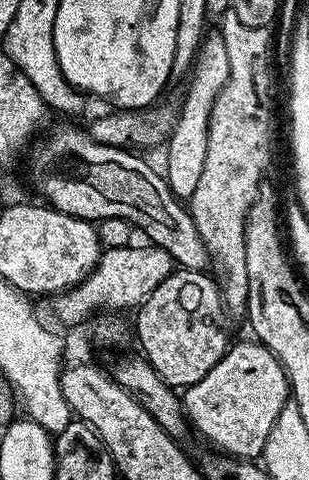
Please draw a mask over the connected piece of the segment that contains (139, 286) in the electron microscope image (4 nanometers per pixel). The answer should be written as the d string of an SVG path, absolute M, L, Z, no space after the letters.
M145 246L105 248L99 254L97 265L78 282L77 287L53 296L55 317L62 323L82 323L99 313L122 313L122 303L127 303L131 309L141 307L152 289L156 289L156 285L160 285L160 281L167 279L176 269L174 259L164 249Z

